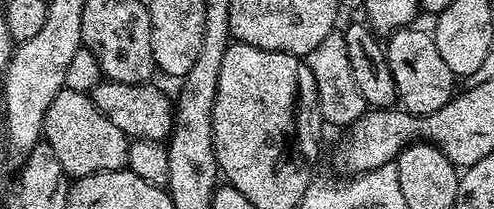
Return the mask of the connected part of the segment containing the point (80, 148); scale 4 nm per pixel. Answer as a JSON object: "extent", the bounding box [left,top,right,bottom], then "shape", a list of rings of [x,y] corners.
{"extent":[42,87,131,179],"shape":[[[63,87],[60,93],[56,93],[52,105],[48,105],[42,134],[66,175],[74,179],[83,179],[93,171],[120,171],[126,167],[131,140],[123,131],[116,129],[100,109],[96,109],[87,92]]]}

